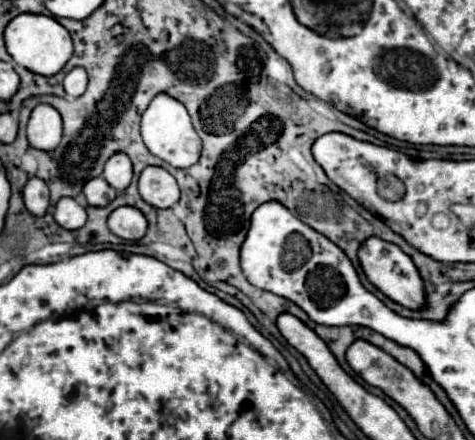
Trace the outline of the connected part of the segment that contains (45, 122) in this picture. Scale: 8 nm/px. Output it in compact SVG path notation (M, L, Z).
M37 104L27 124L29 146L55 150L61 142L61 114L51 104Z

